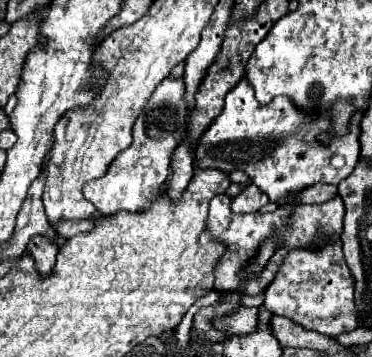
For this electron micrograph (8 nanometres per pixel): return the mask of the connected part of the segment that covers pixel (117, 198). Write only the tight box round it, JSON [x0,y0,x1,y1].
[84,76,188,216]

